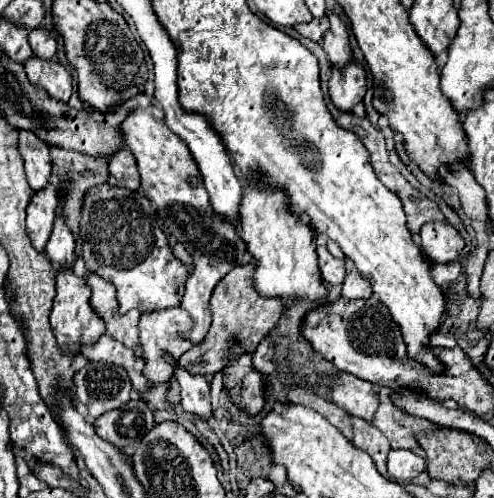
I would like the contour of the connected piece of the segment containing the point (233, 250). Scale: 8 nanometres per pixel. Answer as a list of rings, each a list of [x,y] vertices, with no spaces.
[[[149,104],[147,108],[137,106],[127,120],[121,124],[121,132],[125,136],[125,146],[133,152],[139,174],[141,174],[141,188],[147,192],[149,200],[157,206],[159,212],[165,214],[167,226],[171,236],[185,244],[187,252],[195,260],[193,274],[185,284],[185,296],[181,300],[181,308],[189,312],[193,318],[193,328],[185,334],[187,340],[193,344],[203,342],[209,326],[211,326],[211,310],[209,298],[217,282],[235,266],[241,264],[245,254],[245,242],[241,240],[237,228],[229,224],[229,220],[221,220],[209,208],[209,196],[205,192],[197,162],[193,160],[189,148],[185,148],[183,140],[173,134],[163,118],[163,110],[157,104]]]

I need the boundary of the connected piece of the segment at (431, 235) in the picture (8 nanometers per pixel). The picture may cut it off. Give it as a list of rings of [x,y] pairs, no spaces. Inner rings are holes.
[[[427,222],[419,230],[421,250],[435,264],[457,260],[465,248],[465,240],[449,222]]]

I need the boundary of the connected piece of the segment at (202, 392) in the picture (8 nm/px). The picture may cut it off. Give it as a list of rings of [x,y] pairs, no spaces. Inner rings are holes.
[[[177,364],[173,368],[175,368],[175,376],[179,380],[179,386],[181,386],[183,410],[199,416],[203,420],[209,420],[213,416],[213,408],[211,408],[211,394],[209,394],[209,384],[207,384],[205,376],[189,374],[185,368],[179,368]]]

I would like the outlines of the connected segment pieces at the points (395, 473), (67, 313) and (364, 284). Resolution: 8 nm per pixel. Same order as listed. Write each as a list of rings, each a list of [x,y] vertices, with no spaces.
[[[391,450],[387,460],[389,478],[395,482],[415,480],[425,470],[425,460],[411,450]]]
[[[59,268],[55,274],[55,282],[57,282],[55,284],[57,294],[51,310],[51,330],[61,348],[65,348],[67,352],[79,354],[81,344],[91,344],[101,334],[105,334],[105,322],[101,320],[101,316],[97,316],[97,312],[93,312],[93,306],[89,304],[91,292],[85,278],[77,278],[71,268]]]
[[[345,258],[345,266],[347,266],[347,276],[345,276],[345,282],[343,282],[343,296],[349,298],[349,300],[353,300],[353,298],[369,298],[371,296],[369,280],[365,280],[357,272],[355,264],[349,258]]]

